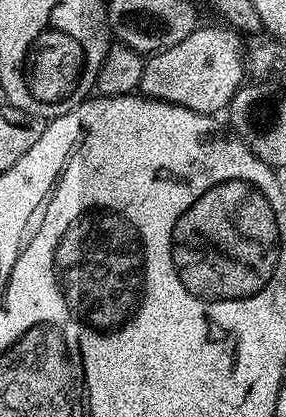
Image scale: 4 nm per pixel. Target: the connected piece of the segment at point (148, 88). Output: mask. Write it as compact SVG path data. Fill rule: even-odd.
M198 26L182 42L174 42L174 46L164 48L161 52L153 52L144 61L142 82L139 91L150 100L161 100L178 106L186 106L195 112L220 114L227 109L234 94L246 80L246 48L240 45L241 37L227 26L220 28L204 28Z

